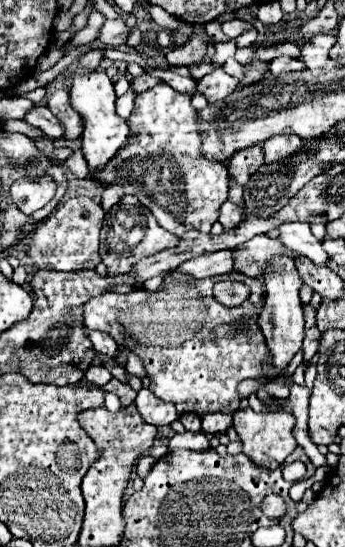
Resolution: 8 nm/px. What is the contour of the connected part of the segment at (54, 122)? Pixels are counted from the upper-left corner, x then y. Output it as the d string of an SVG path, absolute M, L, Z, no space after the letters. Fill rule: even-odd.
M35 106L27 116L25 120L33 126L37 126L39 130L43 130L47 136L53 136L55 140L57 138L63 138L63 124L51 114L51 110L47 106Z

